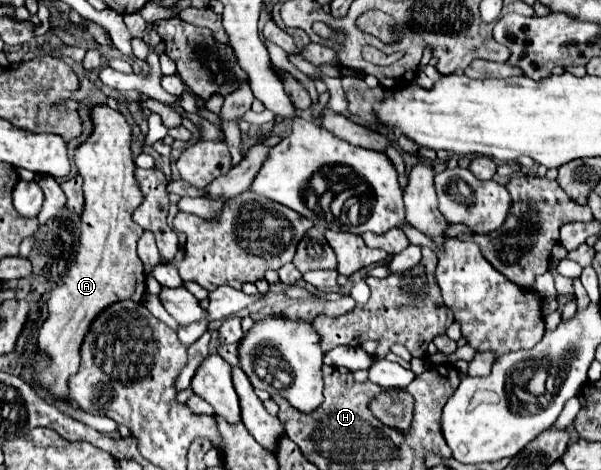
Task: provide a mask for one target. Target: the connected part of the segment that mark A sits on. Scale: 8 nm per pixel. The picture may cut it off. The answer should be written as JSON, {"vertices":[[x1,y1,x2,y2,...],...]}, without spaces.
{"vertices":[[106,105,94,107,92,119,94,119,94,133,76,149,76,155,74,155,74,163,80,171,80,177,84,179,84,199,86,199,84,213,82,213,82,235,80,235,78,255,76,255,72,269,66,275,66,281,50,293,50,301,48,301,50,313,38,333,38,351,50,359,50,365,44,371,34,371,34,365,30,363,30,367,26,367,20,375,24,383,44,387,54,399,64,401,74,409,80,409,80,407,78,407,78,403,74,403,68,397,68,379,74,373,78,373,80,345,82,345,82,339,86,337,86,331,90,329,90,323,104,311,104,307,110,307,110,303,118,303,124,299,140,301,140,297,146,291,144,289,146,275,142,269,142,261,138,259,138,253,136,253,136,243,142,235,142,227,138,227,132,221,134,209,140,207,140,203,142,203,142,191,134,177,136,163,134,163,134,157,130,151,132,129,120,111,114,111]]}

